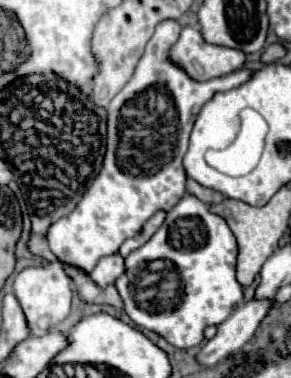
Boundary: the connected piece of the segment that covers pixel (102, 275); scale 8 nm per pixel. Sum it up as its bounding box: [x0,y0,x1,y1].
[89,254,125,288]

